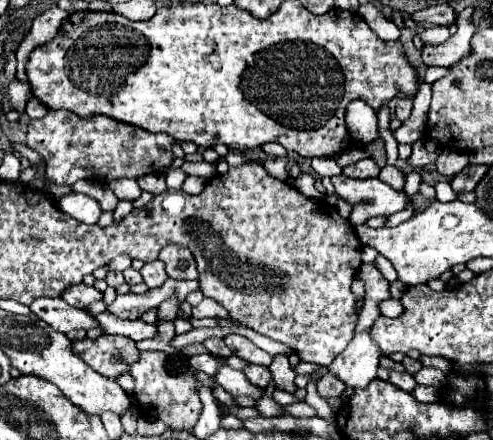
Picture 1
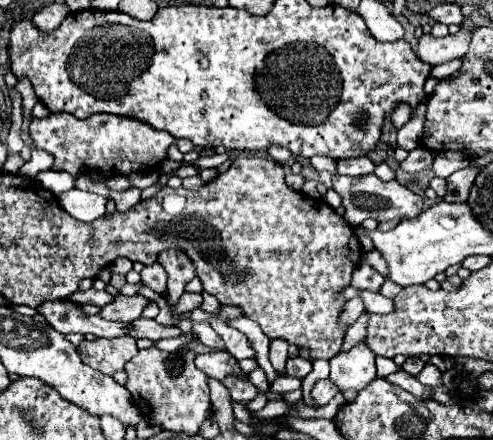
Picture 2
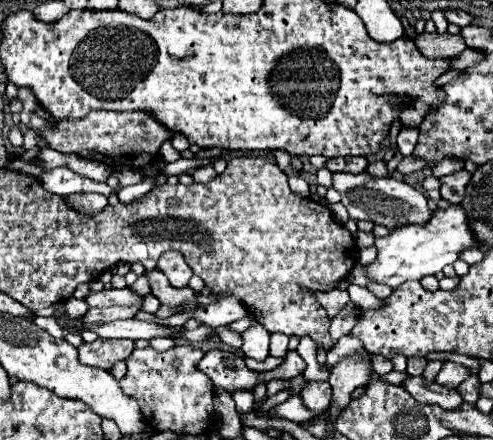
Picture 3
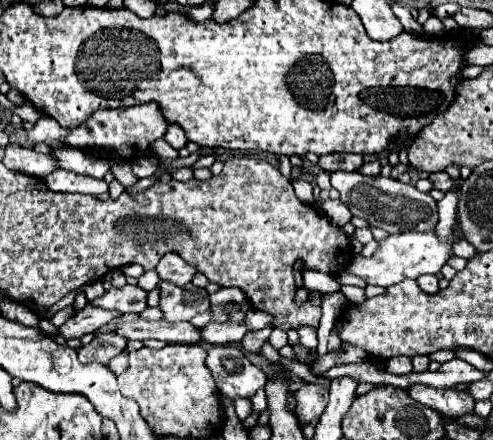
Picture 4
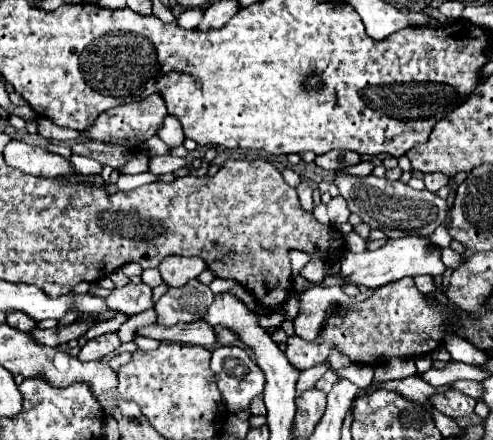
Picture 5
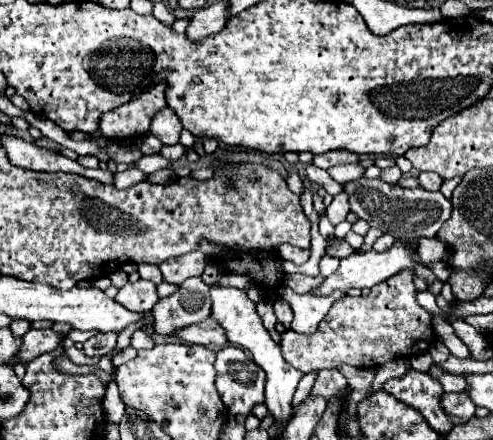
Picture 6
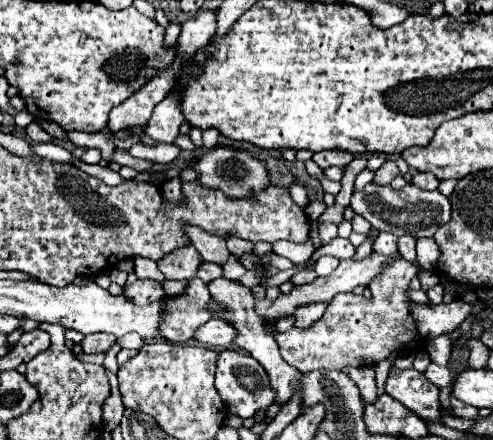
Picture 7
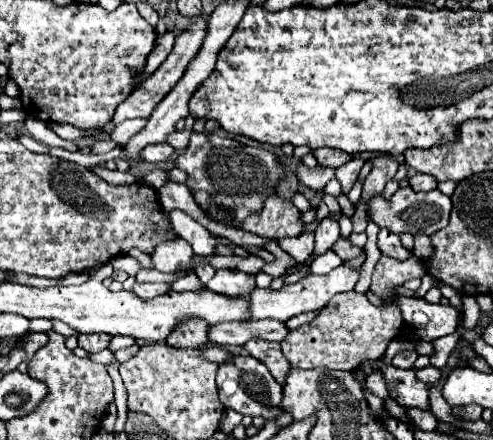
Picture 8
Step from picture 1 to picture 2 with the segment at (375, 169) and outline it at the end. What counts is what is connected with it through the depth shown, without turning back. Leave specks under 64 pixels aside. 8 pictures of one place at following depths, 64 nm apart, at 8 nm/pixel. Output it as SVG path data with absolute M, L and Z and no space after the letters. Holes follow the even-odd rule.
M352 158L352 160L338 160L338 174L346 176L366 176L374 172L374 162L370 158Z

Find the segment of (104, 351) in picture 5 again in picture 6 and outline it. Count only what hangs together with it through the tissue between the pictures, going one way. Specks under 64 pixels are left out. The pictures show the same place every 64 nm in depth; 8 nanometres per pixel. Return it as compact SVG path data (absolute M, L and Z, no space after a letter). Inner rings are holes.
M100 332L98 336L84 342L82 352L86 356L104 356L104 354L108 354L108 352L112 352L116 348L116 338L118 338L116 332L104 332L104 334Z

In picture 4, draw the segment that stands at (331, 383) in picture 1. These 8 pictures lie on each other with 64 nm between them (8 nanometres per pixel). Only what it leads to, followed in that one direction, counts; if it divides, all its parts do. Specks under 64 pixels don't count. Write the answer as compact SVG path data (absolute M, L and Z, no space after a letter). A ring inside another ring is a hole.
M304 384L296 394L296 412L300 422L312 422L314 418L322 416L326 402L328 402L328 386L320 384Z

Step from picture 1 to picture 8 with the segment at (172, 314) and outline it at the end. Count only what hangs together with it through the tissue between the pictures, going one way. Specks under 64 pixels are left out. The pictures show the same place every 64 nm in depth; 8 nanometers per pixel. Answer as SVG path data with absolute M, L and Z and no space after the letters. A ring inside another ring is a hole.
M182 238L156 246L156 250L152 254L154 268L160 272L166 272L166 274L174 274L178 270L180 272L190 270L194 264L194 258L196 258L196 254L194 254L192 246Z

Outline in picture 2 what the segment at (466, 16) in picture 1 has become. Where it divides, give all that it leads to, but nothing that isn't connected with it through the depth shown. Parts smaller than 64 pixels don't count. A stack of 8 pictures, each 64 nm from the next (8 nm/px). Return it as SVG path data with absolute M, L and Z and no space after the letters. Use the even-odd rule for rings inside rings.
M464 16L460 28L462 30L458 34L444 36L444 38L434 38L424 34L418 40L418 58L432 66L438 66L456 58L464 58L470 44L470 32L476 28L476 24L470 20L470 16Z

